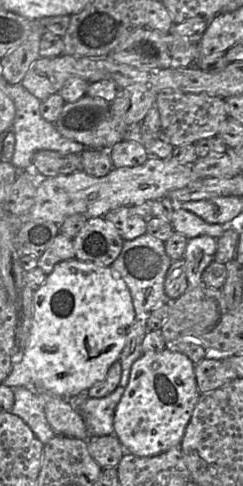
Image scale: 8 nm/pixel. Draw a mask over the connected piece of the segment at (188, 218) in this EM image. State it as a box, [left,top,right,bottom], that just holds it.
[171,205,225,239]

